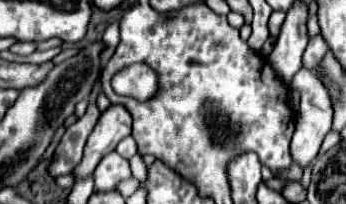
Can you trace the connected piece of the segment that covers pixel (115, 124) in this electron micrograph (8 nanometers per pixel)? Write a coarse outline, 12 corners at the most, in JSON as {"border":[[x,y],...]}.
{"border":[[124,105],[102,111],[74,177],[90,175],[98,161],[132,133]]}

